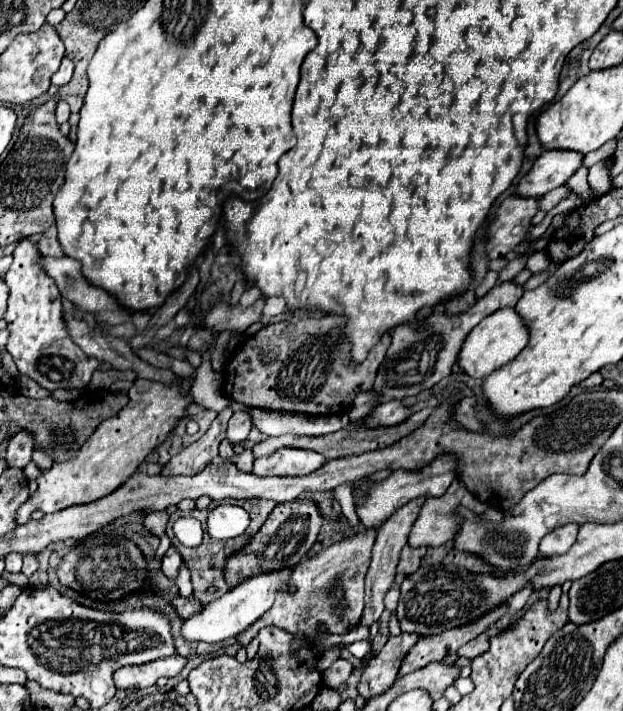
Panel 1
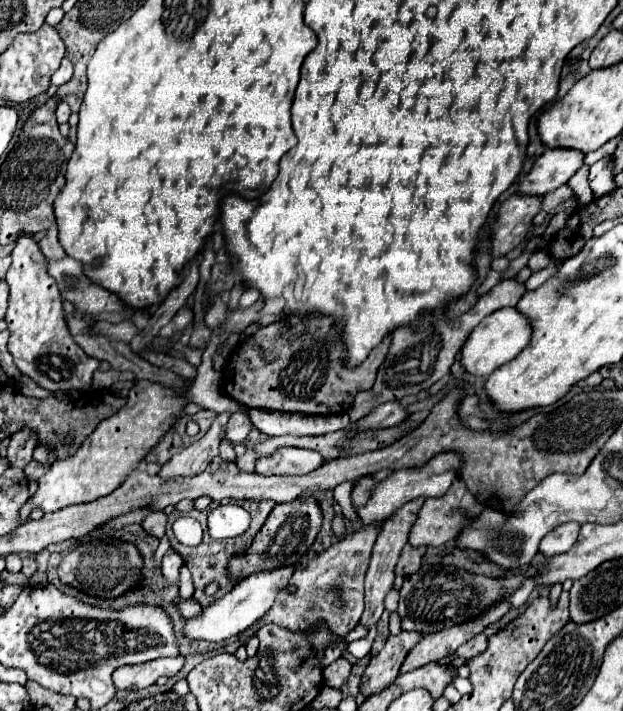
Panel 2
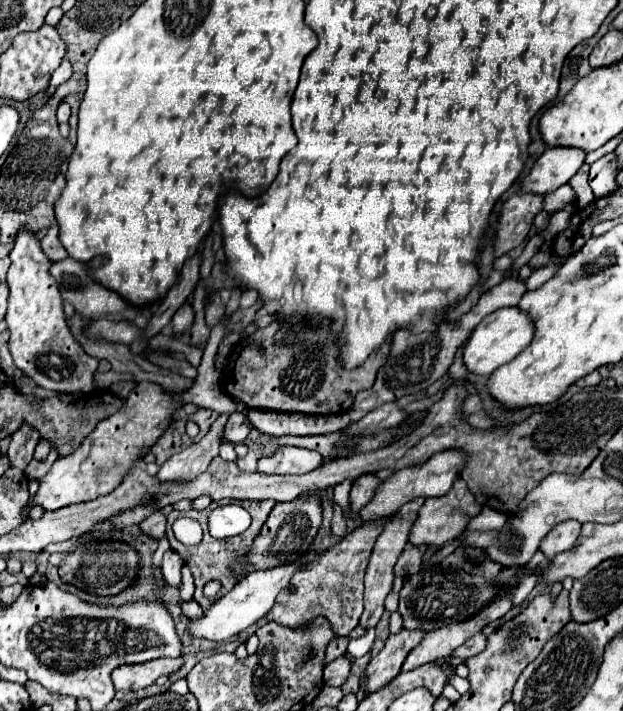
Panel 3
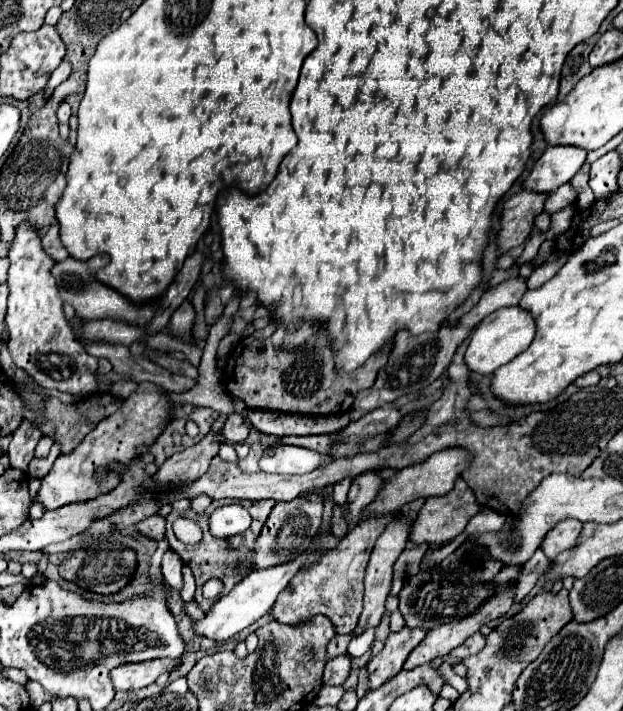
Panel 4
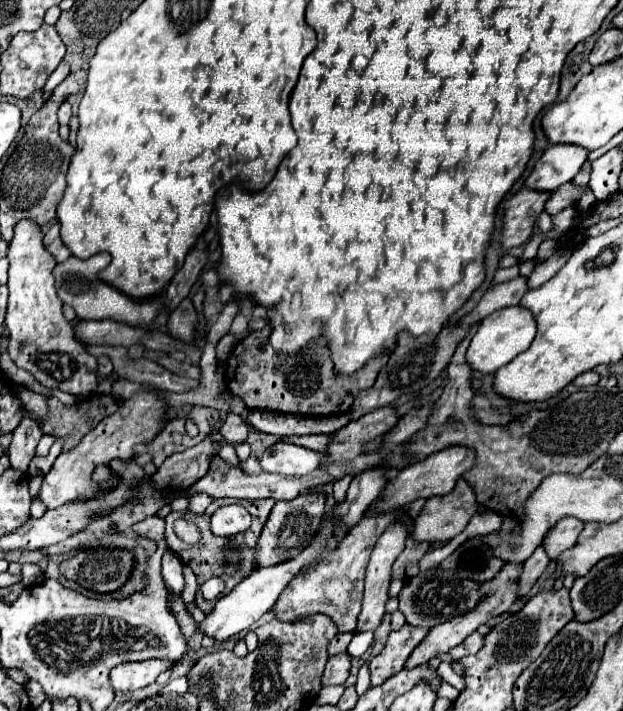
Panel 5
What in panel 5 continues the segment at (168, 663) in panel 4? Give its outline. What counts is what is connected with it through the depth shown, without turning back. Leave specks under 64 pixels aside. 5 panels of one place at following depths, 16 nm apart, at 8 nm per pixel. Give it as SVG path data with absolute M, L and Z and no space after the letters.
M142 660L142 662L124 662L112 668L110 682L114 692L132 692L156 682L158 674L170 668L172 660Z

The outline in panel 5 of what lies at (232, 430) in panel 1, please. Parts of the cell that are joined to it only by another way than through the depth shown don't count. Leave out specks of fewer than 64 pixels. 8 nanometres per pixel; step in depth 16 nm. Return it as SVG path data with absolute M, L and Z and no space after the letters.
M226 414L224 418L224 424L218 428L218 432L222 434L222 438L228 442L228 444L240 444L246 440L248 436L248 424L242 416L236 416L236 414Z

